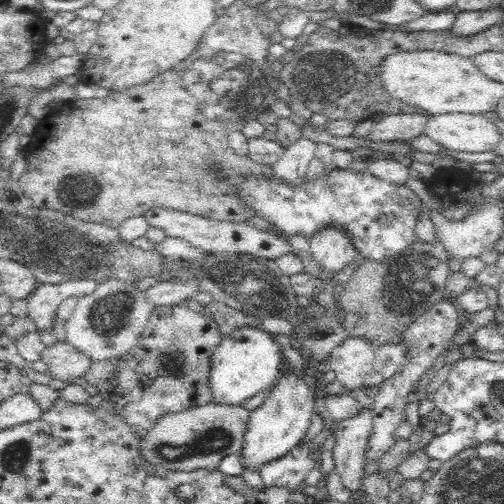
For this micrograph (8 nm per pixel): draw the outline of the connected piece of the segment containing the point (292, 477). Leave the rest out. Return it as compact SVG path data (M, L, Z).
M312 441L299 443L294 449L288 451L280 458L269 460L259 466L257 473L265 488L278 486L286 490L302 485L303 480L310 474L310 470L318 466L318 461L312 457L320 449L314 448Z

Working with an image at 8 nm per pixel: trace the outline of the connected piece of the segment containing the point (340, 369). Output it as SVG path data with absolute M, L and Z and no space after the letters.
M348 336L330 351L326 358L327 368L335 372L336 380L346 390L359 388L365 381L366 375L373 370L375 347L368 339Z

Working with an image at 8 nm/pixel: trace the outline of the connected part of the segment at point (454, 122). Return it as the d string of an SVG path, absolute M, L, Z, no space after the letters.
M444 113L429 115L423 135L443 149L454 152L492 151L500 142L500 132L483 115Z

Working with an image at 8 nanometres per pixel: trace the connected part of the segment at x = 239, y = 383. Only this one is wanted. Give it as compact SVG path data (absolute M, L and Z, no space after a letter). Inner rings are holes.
M254 325L236 327L223 335L211 356L209 383L212 402L239 406L242 401L269 390L284 365L285 358L274 335Z

